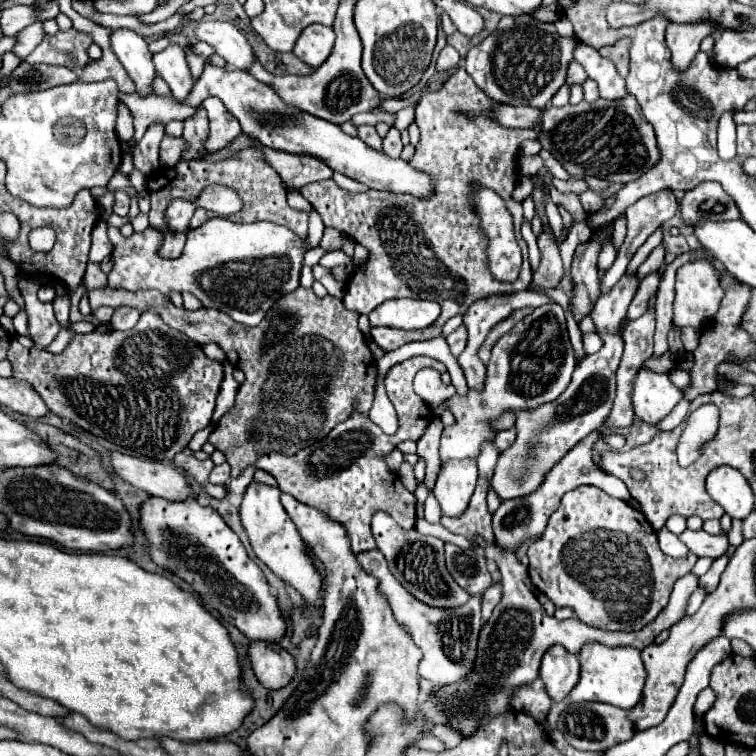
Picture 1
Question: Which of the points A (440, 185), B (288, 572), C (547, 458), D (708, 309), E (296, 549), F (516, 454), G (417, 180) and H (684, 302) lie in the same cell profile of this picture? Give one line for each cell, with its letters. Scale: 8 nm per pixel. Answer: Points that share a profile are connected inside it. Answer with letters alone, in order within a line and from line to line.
A
B E
C F
D H
G

